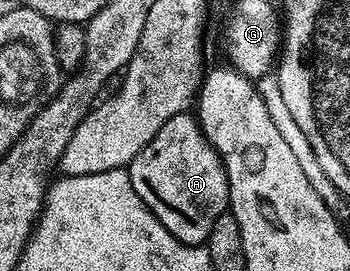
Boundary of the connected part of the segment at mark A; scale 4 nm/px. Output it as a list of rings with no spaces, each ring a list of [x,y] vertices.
[[[186,111],[168,119],[159,133],[137,155],[127,166],[127,172],[131,179],[131,187],[143,199],[143,203],[153,212],[155,219],[188,245],[204,246],[211,235],[211,227],[215,227],[215,219],[223,215],[229,209],[229,180],[227,171],[221,162],[221,156],[209,145],[209,141],[203,135],[201,126],[192,112]]]

